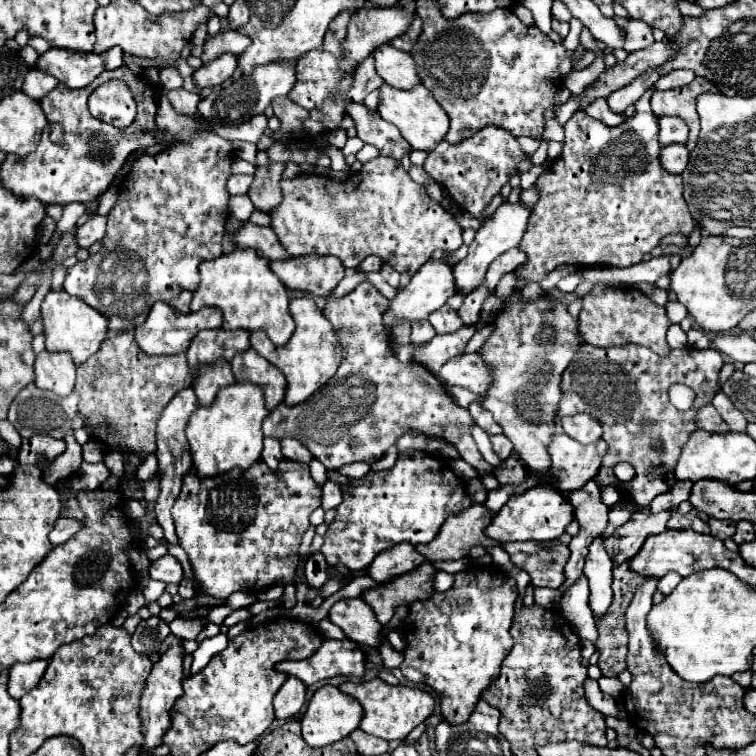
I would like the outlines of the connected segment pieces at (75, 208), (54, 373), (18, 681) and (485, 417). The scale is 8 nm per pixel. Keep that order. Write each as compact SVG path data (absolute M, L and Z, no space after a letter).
M70 203L70 205L66 205L64 213L62 213L62 219L56 225L56 233L66 233L80 219L80 215L84 211L86 211L86 207L82 203Z
M42 351L34 363L36 385L46 391L54 391L60 397L66 397L74 391L76 365L70 353L48 353Z
M30 661L26 665L14 665L14 669L10 671L8 693L14 699L20 699L22 695L26 695L30 689L38 685L46 667L48 667L48 661Z
M478 401L472 403L472 405L468 407L468 411L470 411L470 415L474 417L474 421L478 423L478 427L482 427L486 433L490 433L490 435L502 433L502 427L494 421L492 413L486 411L486 409L482 409L482 405L478 405Z

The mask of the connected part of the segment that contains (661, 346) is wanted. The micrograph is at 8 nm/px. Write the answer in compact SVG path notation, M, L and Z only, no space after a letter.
M596 283L590 293L582 297L582 309L578 317L580 337L584 343L594 347L614 347L614 345L644 345L658 355L670 353L666 343L666 331L672 325L666 317L666 309L652 303L640 289L636 287L608 287Z

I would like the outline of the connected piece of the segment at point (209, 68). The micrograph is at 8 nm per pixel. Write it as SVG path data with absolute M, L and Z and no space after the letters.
M224 53L222 57L218 57L210 63L204 63L194 73L194 81L200 87L218 87L232 77L236 65L238 65L238 59L232 53Z

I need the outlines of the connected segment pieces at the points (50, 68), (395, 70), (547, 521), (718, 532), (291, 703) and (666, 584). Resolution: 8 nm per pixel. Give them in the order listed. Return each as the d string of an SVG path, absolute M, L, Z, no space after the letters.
M50 47L44 55L40 55L36 67L54 75L66 87L80 89L90 85L102 71L116 69L122 63L124 63L124 53L118 47L112 47L100 55Z
M382 45L374 53L374 65L376 73L392 87L396 89L412 89L420 83L420 77L416 73L416 63L410 53L398 51L392 45Z
M548 485L530 487L522 495L512 495L508 503L494 515L492 523L486 527L486 535L500 541L554 541L558 539L566 525L574 519L574 507L568 503L558 489Z
M710 517L710 521L708 521L708 525L710 525L710 535L712 537L718 537L720 541L724 541L724 539L728 539L728 537L732 537L734 535L734 521L722 521L722 519L714 519L714 517Z
M288 677L288 681L280 687L274 697L274 711L276 719L292 719L300 713L306 701L306 685L296 677Z
M668 573L666 577L660 579L658 589L660 589L664 595L670 595L670 593L676 589L676 585L678 585L680 581L682 581L682 577L678 577L678 573Z

